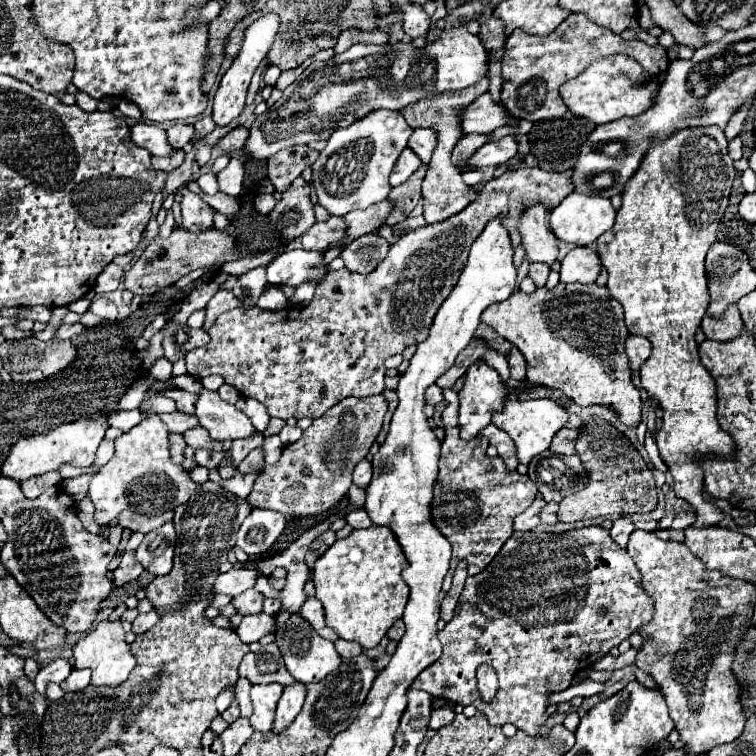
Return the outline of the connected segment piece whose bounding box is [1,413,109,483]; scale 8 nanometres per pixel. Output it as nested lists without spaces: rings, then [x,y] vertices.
[[[97,415],[97,417],[87,417],[87,419],[77,419],[73,423],[65,423],[49,433],[43,435],[31,435],[31,437],[21,437],[9,451],[1,475],[15,479],[15,481],[25,481],[29,477],[37,477],[47,471],[55,471],[61,463],[71,463],[75,467],[89,467],[95,461],[95,451],[105,435],[105,421],[107,415]]]

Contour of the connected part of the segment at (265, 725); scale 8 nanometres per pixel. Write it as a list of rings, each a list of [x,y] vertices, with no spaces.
[[[269,683],[269,685],[253,685],[251,687],[251,701],[253,701],[253,715],[251,725],[255,731],[267,733],[273,725],[273,711],[283,693],[283,685]]]

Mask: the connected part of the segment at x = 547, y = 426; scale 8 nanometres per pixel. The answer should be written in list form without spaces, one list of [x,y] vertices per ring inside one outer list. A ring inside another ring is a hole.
[[[533,399],[533,401],[503,401],[503,409],[493,413],[493,425],[501,427],[515,443],[515,453],[519,463],[527,465],[535,455],[549,449],[553,435],[565,427],[567,411],[553,399]]]

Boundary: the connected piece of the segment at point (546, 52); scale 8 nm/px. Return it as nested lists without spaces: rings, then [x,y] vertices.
[[[581,13],[569,15],[553,33],[545,37],[529,35],[521,29],[515,29],[505,43],[501,101],[505,109],[517,119],[543,121],[543,119],[561,117],[567,111],[567,107],[559,97],[559,85],[583,73],[593,61],[605,59],[617,53],[625,53],[633,57],[651,75],[661,75],[669,67],[665,47],[647,45],[645,41],[639,41],[637,38],[623,41],[613,31],[595,25]]]

